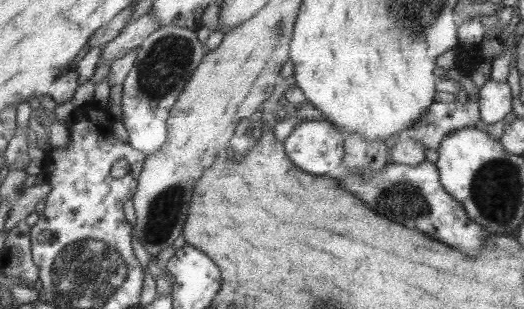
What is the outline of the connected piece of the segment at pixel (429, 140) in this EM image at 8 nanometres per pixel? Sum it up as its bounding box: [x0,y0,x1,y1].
[412,100,479,151]

